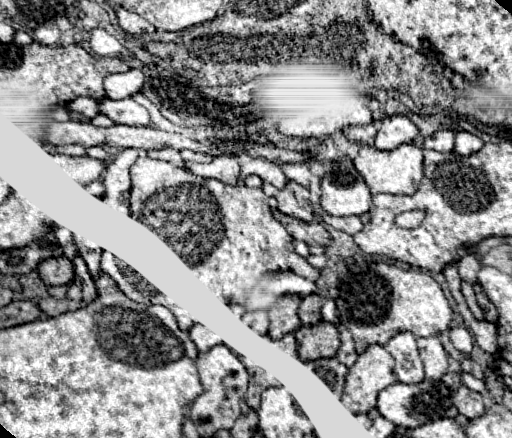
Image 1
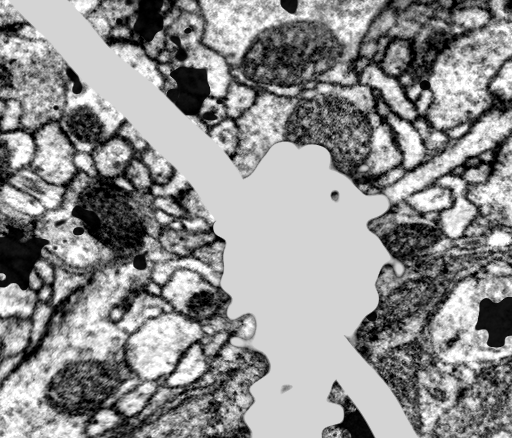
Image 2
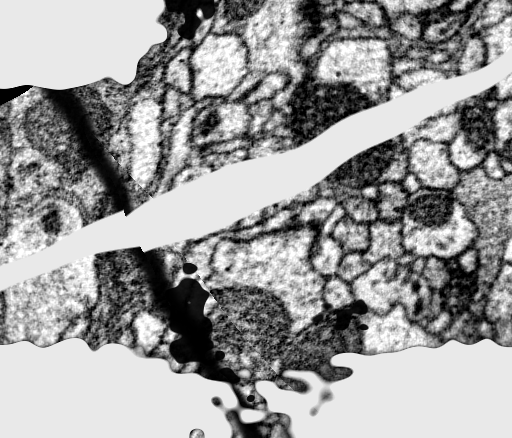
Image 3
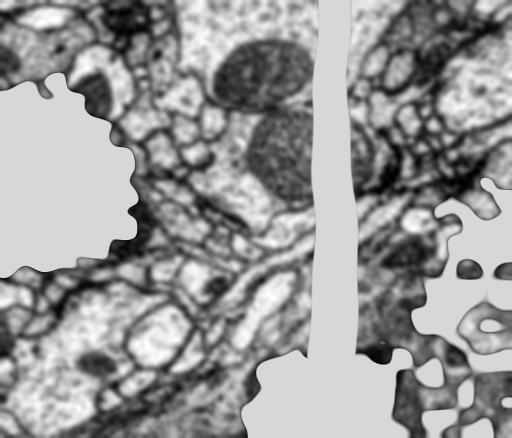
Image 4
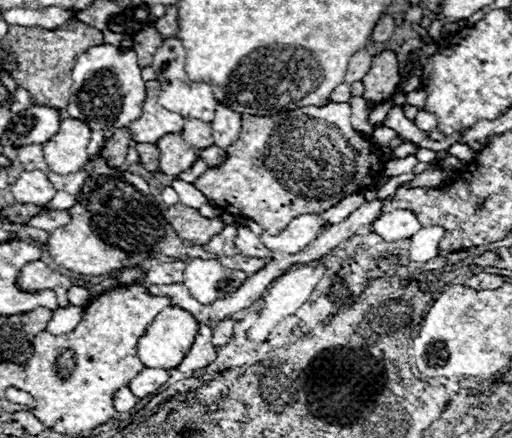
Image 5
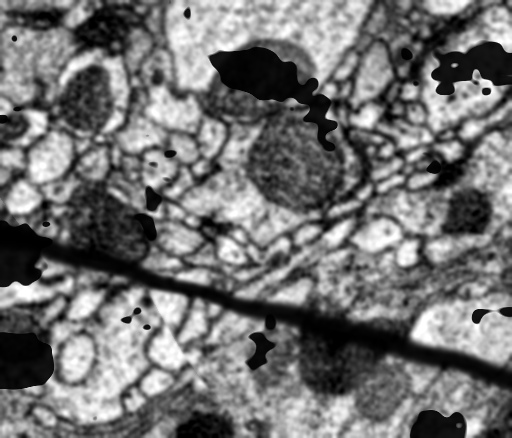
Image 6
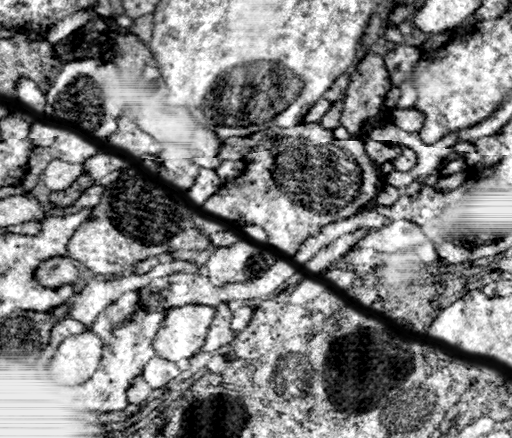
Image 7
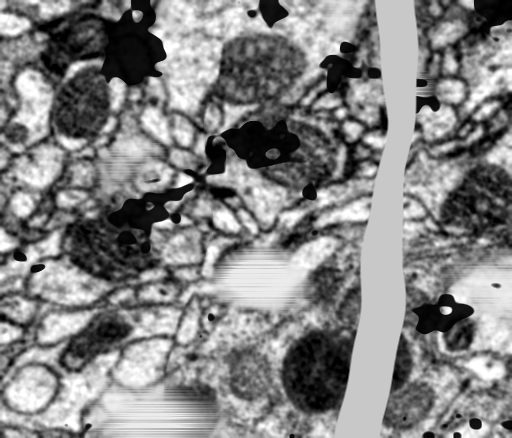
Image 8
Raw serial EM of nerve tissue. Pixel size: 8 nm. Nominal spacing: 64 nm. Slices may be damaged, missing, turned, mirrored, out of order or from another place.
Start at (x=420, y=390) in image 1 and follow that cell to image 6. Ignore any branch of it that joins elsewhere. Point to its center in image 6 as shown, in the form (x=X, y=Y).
(x=29, y=123)

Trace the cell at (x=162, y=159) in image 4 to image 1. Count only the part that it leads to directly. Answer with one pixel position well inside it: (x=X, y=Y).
(x=283, y=314)

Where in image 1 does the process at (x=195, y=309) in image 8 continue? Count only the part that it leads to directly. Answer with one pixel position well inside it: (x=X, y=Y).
(x=393, y=130)

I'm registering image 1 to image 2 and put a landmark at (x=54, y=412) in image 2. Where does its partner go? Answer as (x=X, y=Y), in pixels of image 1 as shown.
(x=489, y=184)

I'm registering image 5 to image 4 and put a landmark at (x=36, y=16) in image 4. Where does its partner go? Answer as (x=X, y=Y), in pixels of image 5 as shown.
(x=39, y=16)

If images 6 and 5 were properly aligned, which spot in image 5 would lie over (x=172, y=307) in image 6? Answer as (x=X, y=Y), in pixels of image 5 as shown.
(x=178, y=333)

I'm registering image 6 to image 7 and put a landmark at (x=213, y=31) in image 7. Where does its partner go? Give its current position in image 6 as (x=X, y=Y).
(x=221, y=17)

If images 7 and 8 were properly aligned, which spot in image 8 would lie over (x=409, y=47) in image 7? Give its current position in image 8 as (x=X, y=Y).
(x=450, y=22)

